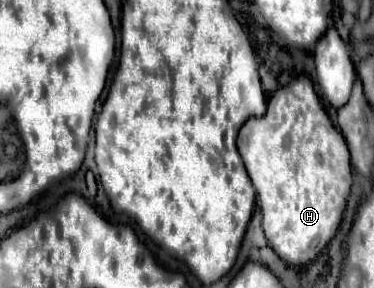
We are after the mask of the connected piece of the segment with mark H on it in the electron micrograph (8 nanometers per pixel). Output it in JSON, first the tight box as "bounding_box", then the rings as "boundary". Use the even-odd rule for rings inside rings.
{"bounding_box":[238,75,352,265],"boundary":[[[304,75],[304,77],[298,77],[296,83],[286,85],[284,89],[278,89],[278,91],[270,97],[266,115],[262,115],[262,117],[258,117],[258,119],[252,117],[252,119],[248,119],[248,121],[242,125],[240,135],[238,135],[238,151],[240,151],[242,159],[244,159],[244,165],[246,165],[246,169],[248,169],[248,175],[250,175],[250,179],[252,179],[254,187],[256,187],[256,193],[258,193],[258,205],[260,205],[260,211],[262,211],[262,217],[264,217],[262,225],[264,225],[264,233],[266,233],[268,243],[272,245],[272,249],[276,251],[276,255],[278,255],[282,261],[286,261],[286,263],[290,263],[290,265],[306,265],[306,263],[310,263],[312,259],[316,259],[316,257],[322,253],[322,249],[328,245],[328,241],[336,235],[336,231],[338,231],[338,227],[340,227],[342,213],[344,213],[344,209],[346,209],[346,199],[348,199],[348,195],[350,195],[352,167],[350,167],[350,153],[348,153],[346,141],[344,141],[344,137],[340,137],[340,133],[334,129],[334,125],[330,123],[326,111],[324,111],[322,105],[318,103],[318,97],[316,97],[316,93],[314,93],[314,89],[312,89],[310,79]],[[296,83],[298,83],[300,95],[294,95],[294,97],[296,97],[296,103],[294,103],[294,101],[288,99],[288,93],[292,93],[292,89],[296,89],[296,87],[294,87]]]}

